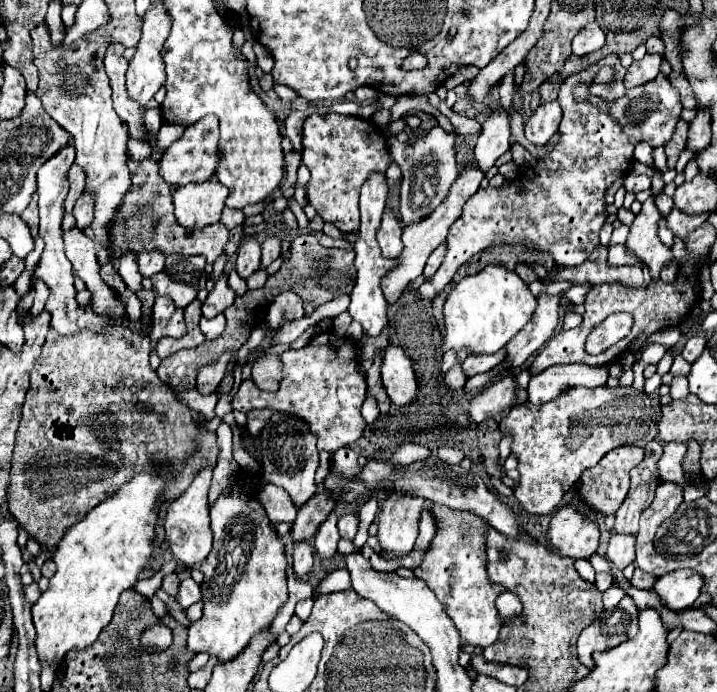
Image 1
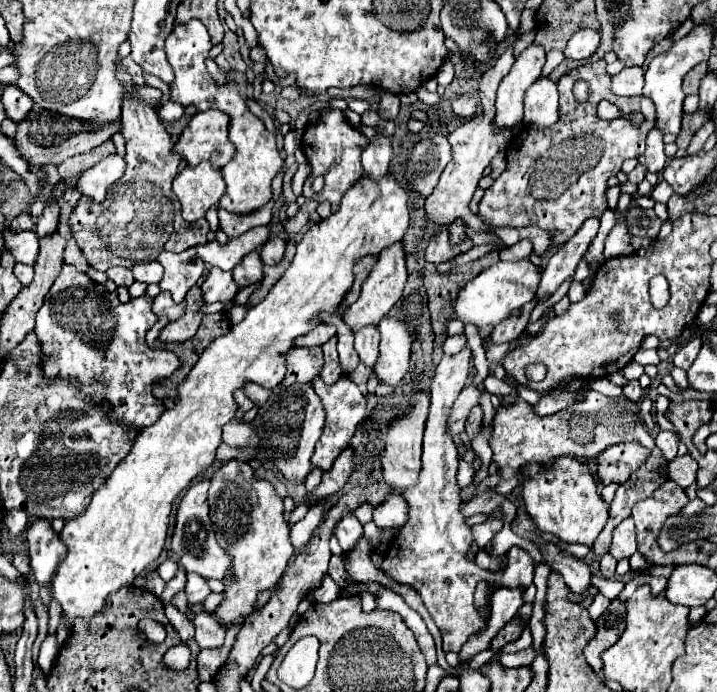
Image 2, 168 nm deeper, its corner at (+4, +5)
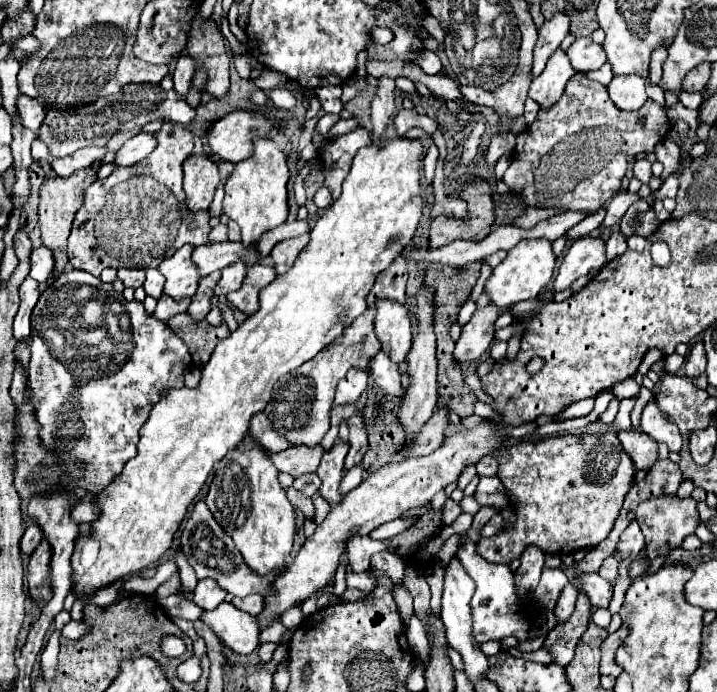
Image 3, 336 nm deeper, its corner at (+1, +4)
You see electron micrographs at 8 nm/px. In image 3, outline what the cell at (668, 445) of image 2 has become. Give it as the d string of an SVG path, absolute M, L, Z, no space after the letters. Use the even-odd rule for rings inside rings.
M649 401L647 407L643 409L641 417L641 429L651 435L655 441L665 443L669 451L679 451L681 449L681 433L673 421L669 421L661 409L657 409L655 401Z

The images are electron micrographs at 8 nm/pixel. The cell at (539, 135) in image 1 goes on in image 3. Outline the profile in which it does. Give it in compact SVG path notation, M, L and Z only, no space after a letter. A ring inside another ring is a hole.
M559 47L553 51L553 55L547 61L547 67L539 77L533 79L529 97L537 101L543 109L551 107L563 93L567 81L575 75L577 71L571 67L567 53Z

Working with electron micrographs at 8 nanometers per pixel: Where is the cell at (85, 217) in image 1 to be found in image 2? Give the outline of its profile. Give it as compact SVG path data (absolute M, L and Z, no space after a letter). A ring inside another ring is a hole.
M116 154L100 160L94 168L86 170L82 174L82 178L78 180L80 194L82 196L90 196L90 200L94 200L94 202L106 200L108 188L122 178L124 168L126 168L124 158L120 158Z

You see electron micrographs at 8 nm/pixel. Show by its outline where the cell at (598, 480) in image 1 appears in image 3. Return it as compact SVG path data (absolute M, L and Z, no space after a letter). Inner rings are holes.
M639 429L619 431L623 449L631 455L635 469L647 469L657 461L657 441Z

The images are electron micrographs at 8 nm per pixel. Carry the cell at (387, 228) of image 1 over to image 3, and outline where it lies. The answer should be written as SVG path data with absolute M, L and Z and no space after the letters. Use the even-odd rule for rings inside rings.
M393 137L383 145L371 143L361 147L353 159L349 175L343 181L341 197L335 199L317 219L309 233L309 245L301 251L295 265L285 275L279 275L261 291L261 309L253 317L247 317L215 347L209 363L203 367L199 387L171 389L159 399L147 423L141 427L137 455L127 461L123 473L109 487L105 487L101 497L95 501L101 509L101 517L99 521L91 523L93 535L77 539L73 553L77 597L95 593L119 577L139 573L153 565L171 547L175 531L187 515L189 505L205 485L213 465L245 439L251 417L265 409L277 379L297 369L297 365L313 359L317 351L341 337L343 329L367 309L367 295L377 279L377 273L387 269L403 247L411 243L421 219L423 201L419 179L425 151L427 149L419 139L407 137Z

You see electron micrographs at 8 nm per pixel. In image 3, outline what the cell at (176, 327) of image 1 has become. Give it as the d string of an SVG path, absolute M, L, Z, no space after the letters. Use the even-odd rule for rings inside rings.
M163 293L163 295L159 297L159 301L157 301L155 317L157 317L159 321L167 321L167 319L171 319L171 317L187 311L189 303L191 303L191 299L173 299L173 297L169 297L169 295Z

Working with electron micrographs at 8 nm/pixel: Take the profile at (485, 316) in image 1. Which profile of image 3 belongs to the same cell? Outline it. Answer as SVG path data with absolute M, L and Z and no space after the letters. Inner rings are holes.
M523 239L507 253L505 261L493 269L493 275L485 283L485 293L491 297L491 303L495 303L497 307L509 307L515 305L517 301L533 299L549 285L553 277L555 261L557 257L551 249L549 239Z

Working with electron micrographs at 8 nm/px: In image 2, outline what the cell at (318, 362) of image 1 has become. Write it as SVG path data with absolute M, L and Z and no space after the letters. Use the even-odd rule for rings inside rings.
M340 374L340 378L334 384L326 384L322 380L322 376L314 376L310 380L310 386L314 388L314 392L318 392L318 398L322 400L322 406L326 408L326 422L324 422L324 430L322 436L316 444L316 450L312 454L312 464L322 468L322 470L330 470L332 462L336 460L336 456L350 446L350 440L356 432L356 426L364 420L366 416L366 398L364 394L358 390L358 386L350 380L350 376Z

